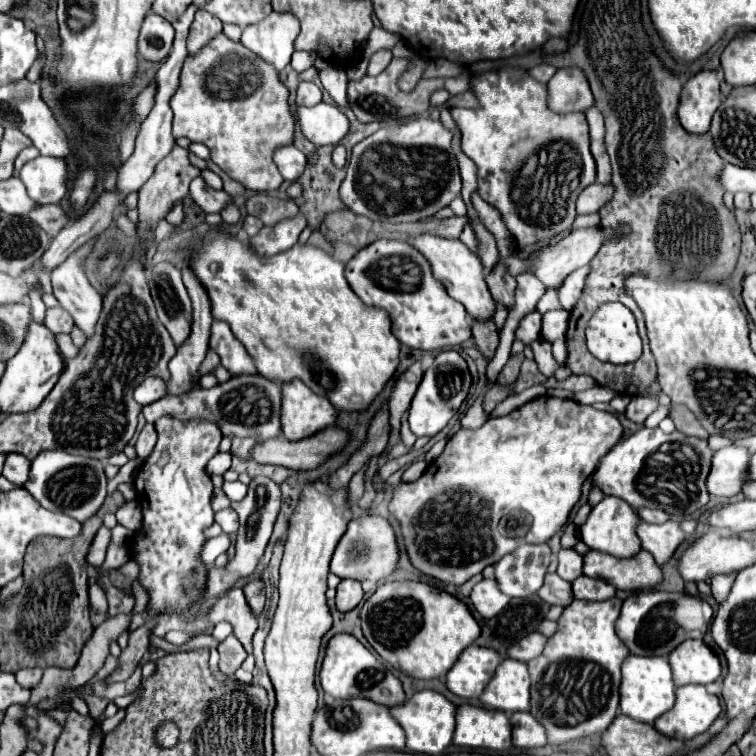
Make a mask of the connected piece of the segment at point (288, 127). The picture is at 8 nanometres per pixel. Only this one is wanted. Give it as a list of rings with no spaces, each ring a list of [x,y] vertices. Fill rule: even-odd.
[[[218,34],[196,56],[188,56],[180,74],[180,86],[170,100],[170,108],[174,112],[174,138],[186,136],[192,142],[206,144],[212,152],[212,162],[216,162],[232,180],[254,192],[270,192],[284,182],[272,162],[272,152],[282,144],[292,144],[294,116],[288,108],[288,90],[280,82],[278,72],[240,42]]]

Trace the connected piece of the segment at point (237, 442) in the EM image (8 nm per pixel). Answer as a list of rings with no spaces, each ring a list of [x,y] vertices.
[[[236,376],[226,384],[218,384],[210,390],[192,390],[180,398],[164,396],[154,404],[142,408],[146,422],[156,422],[164,414],[178,416],[180,420],[206,418],[216,422],[224,436],[232,438],[232,454],[240,458],[250,458],[250,448],[262,440],[274,438],[280,434],[280,388],[266,378],[266,390],[248,384],[246,376]]]

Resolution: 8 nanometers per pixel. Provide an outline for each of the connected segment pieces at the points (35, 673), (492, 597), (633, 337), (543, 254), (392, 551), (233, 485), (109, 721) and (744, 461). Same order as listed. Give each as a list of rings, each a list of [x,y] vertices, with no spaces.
[[[24,668],[24,670],[16,672],[16,674],[18,674],[18,678],[22,680],[20,684],[22,684],[24,688],[32,688],[34,682],[36,682],[36,684],[40,682],[40,678],[42,678],[42,668]]]
[[[480,580],[470,594],[470,602],[480,616],[492,618],[504,610],[504,606],[510,602],[510,596],[498,590],[496,580]]]
[[[610,302],[602,304],[596,314],[592,316],[588,330],[586,330],[586,340],[588,340],[588,350],[602,362],[612,362],[612,364],[628,364],[640,358],[642,352],[642,340],[636,328],[634,314],[620,302]]]
[[[594,226],[594,228],[582,228],[582,230],[572,230],[572,232],[570,232],[566,238],[562,238],[558,244],[542,248],[542,250],[538,252],[538,256],[534,256],[534,258],[508,256],[508,258],[504,260],[504,264],[506,264],[506,268],[508,268],[508,272],[510,272],[512,276],[520,276],[520,274],[524,274],[524,272],[532,272],[532,274],[546,286],[546,290],[550,290],[550,288],[556,288],[558,284],[562,284],[562,280],[564,280],[574,268],[588,264],[588,262],[596,256],[596,252],[600,250],[600,246],[602,246],[606,240],[610,240],[612,236],[614,236],[612,230],[608,230],[608,228],[598,228],[598,226]]]
[[[362,516],[362,518],[350,520],[348,530],[344,538],[340,538],[336,552],[332,556],[330,572],[334,572],[338,578],[378,582],[394,570],[396,562],[398,562],[398,546],[396,546],[396,536],[390,522],[380,516]]]
[[[236,480],[236,482],[224,482],[222,488],[224,488],[224,492],[228,494],[228,498],[230,498],[232,502],[242,500],[242,498],[246,496],[246,490],[248,490],[248,486],[242,484],[240,480]]]
[[[119,709],[115,716],[107,718],[102,722],[100,728],[104,734],[111,732],[123,720],[125,716],[125,709]]]
[[[726,446],[712,458],[712,470],[708,474],[710,496],[730,498],[740,492],[748,476],[748,464],[752,454],[744,446]]]

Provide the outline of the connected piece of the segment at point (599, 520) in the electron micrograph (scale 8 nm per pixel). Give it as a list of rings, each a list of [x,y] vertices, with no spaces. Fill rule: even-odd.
[[[606,496],[602,502],[598,502],[590,510],[588,520],[580,526],[580,538],[592,550],[600,550],[600,552],[612,554],[616,558],[630,558],[630,556],[634,556],[640,550],[640,540],[636,536],[638,522],[640,522],[640,518],[638,518],[638,514],[636,514],[636,510],[632,506],[628,506],[620,498]]]

